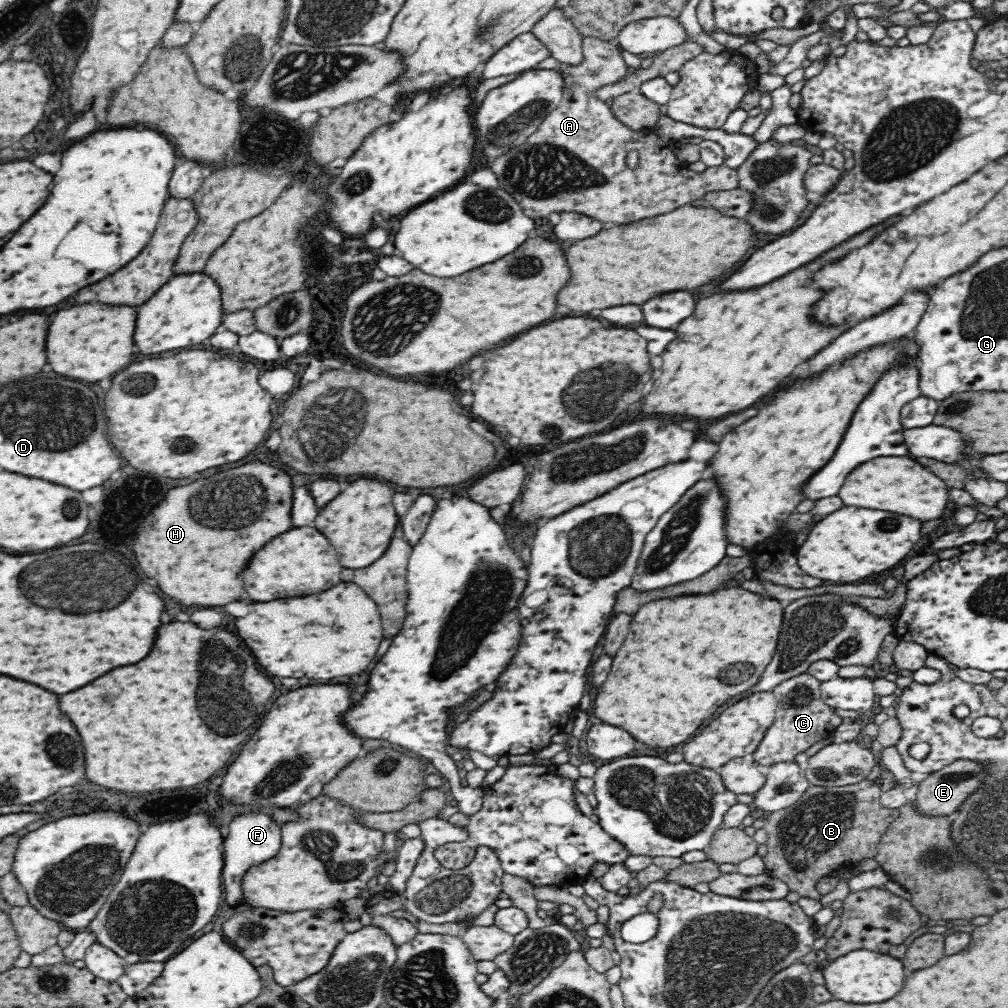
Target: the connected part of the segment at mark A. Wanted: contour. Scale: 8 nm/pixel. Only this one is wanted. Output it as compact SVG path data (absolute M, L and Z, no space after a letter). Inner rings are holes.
M583 37L582 42L584 58L580 64L572 66L560 63L557 66L565 82L560 106L550 112L522 144L508 148L494 160L484 159L484 167L494 172L498 178L498 188L506 190L522 208L534 210L538 218L548 218L548 214L552 212L580 212L600 222L630 224L642 218L666 214L696 200L704 200L707 192L729 191L739 187L737 169L723 163L720 166L706 167L704 172L694 172L688 168L688 163L683 163L676 157L674 146L677 142L663 141L655 132L655 127L634 130L618 120L611 106L600 100L595 92L603 86L622 80L630 74L632 68L626 65L622 48L617 41ZM630 151L639 154L639 163L634 170L626 165L626 156Z

